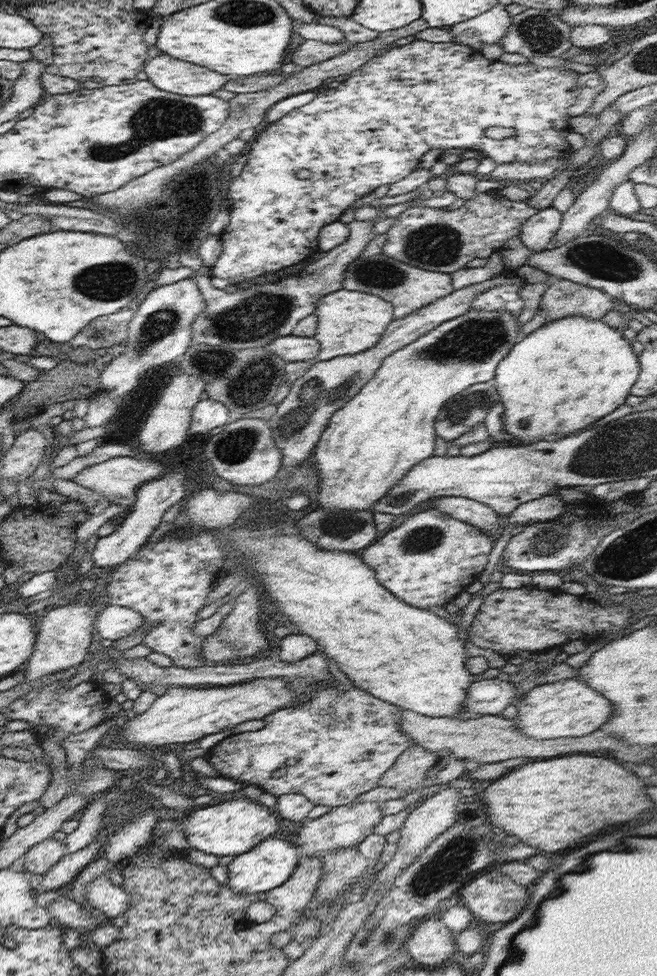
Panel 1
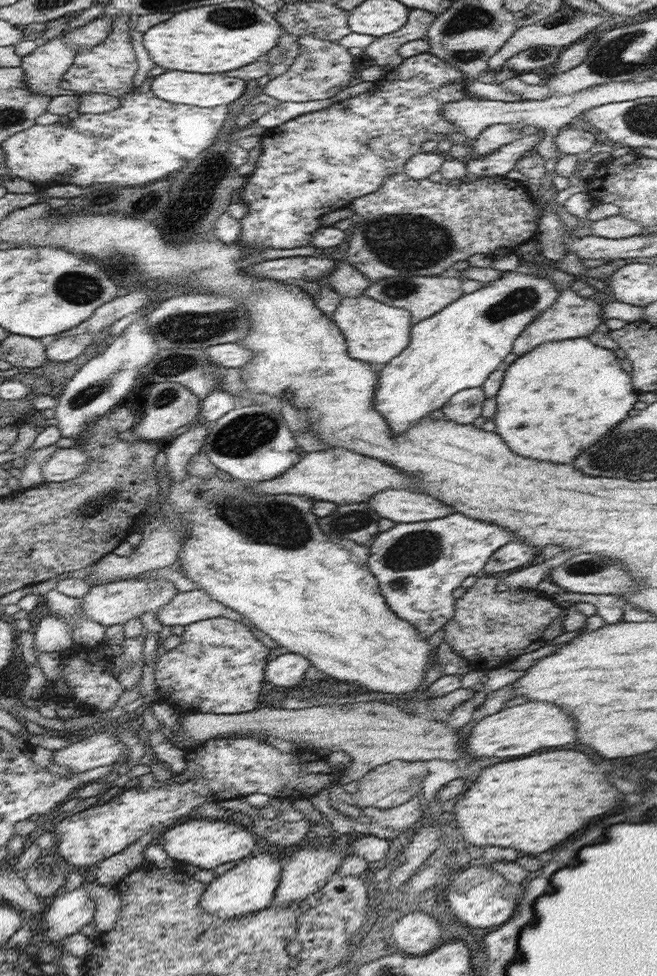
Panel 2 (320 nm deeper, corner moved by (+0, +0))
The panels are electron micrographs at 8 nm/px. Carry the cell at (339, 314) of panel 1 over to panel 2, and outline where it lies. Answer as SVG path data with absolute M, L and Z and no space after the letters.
M365 294L356 298L343 297L331 319L345 336L349 355L370 364L387 364L410 344L411 312L388 306Z

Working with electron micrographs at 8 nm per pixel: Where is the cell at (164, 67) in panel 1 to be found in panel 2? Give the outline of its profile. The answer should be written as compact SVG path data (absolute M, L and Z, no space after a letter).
M170 69L152 80L151 91L166 102L214 108L218 105L230 104L240 98L244 94L246 84L247 82L242 78L223 76L222 73L201 74Z

